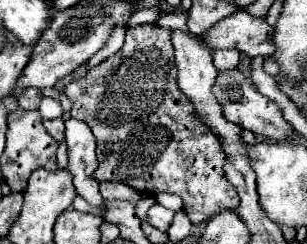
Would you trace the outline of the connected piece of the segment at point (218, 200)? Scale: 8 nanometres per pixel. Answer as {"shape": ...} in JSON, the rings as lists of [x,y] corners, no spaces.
{"shape":[[[153,25],[127,29],[125,45],[121,47],[121,51],[105,59],[101,65],[93,67],[81,81],[69,83],[65,87],[65,93],[73,101],[71,117],[85,121],[97,139],[99,167],[95,171],[95,179],[99,183],[121,181],[149,195],[175,193],[183,199],[183,211],[187,213],[189,221],[193,225],[199,225],[225,209],[235,209],[239,205],[239,197],[233,185],[229,185],[223,175],[225,155],[221,153],[217,137],[209,133],[209,129],[205,129],[201,121],[197,121],[193,105],[189,105],[189,99],[177,89],[171,34],[170,29]]]}

